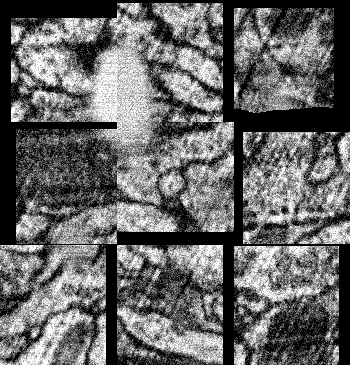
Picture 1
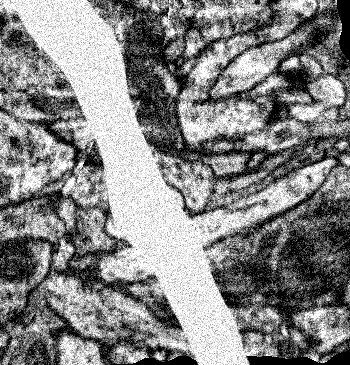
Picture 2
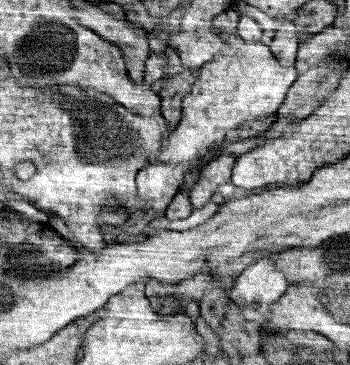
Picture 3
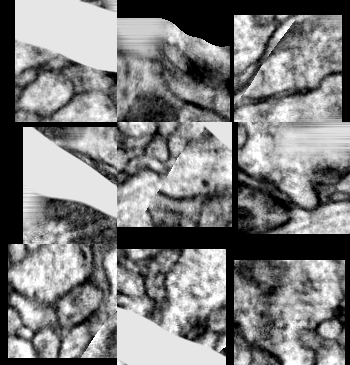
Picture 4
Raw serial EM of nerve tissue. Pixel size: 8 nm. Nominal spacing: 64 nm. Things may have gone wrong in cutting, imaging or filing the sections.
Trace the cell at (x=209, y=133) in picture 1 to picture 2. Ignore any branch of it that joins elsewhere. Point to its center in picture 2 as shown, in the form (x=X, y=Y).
(x=194, y=182)

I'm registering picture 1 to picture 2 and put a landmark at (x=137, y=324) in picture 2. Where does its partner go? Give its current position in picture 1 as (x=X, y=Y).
(x=54, y=300)

